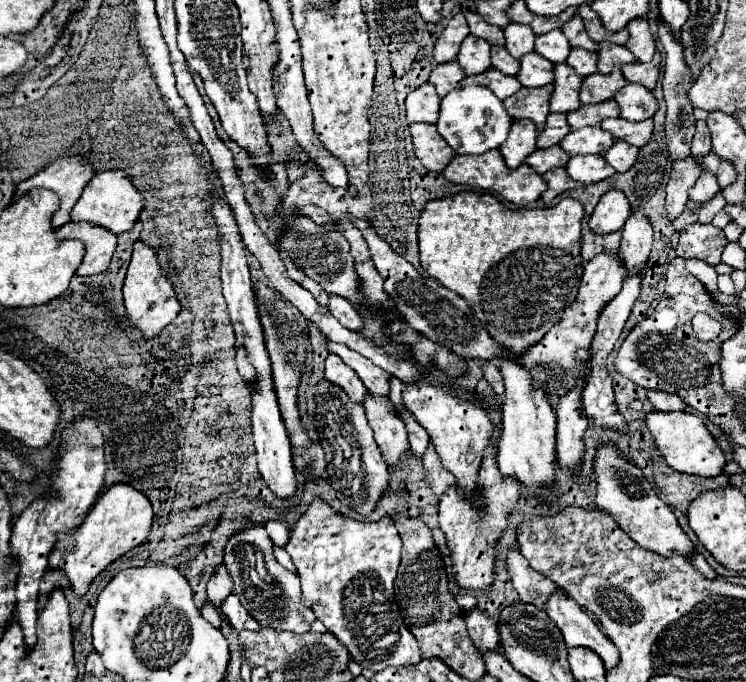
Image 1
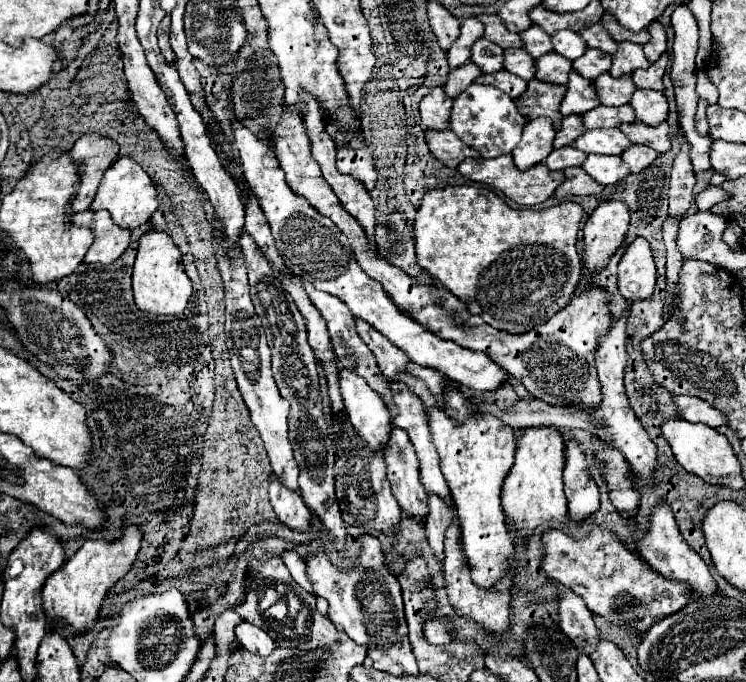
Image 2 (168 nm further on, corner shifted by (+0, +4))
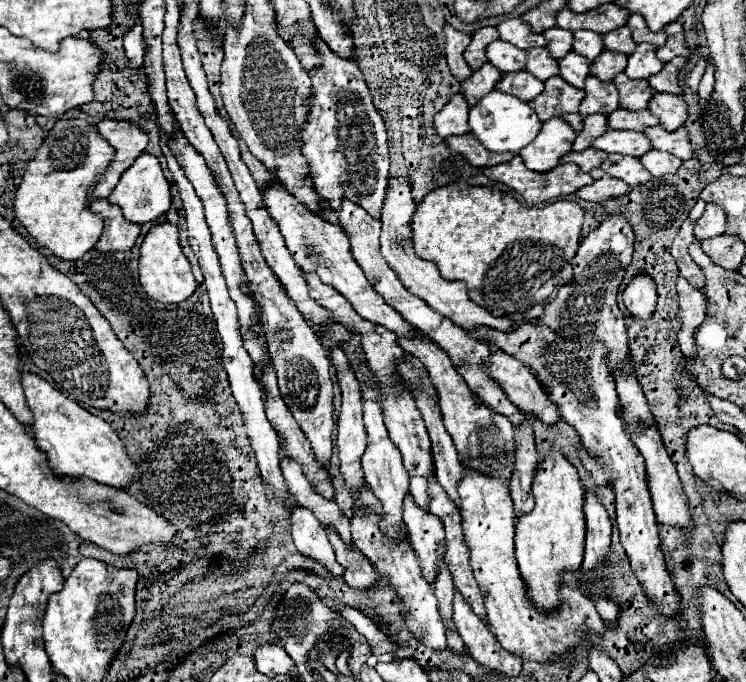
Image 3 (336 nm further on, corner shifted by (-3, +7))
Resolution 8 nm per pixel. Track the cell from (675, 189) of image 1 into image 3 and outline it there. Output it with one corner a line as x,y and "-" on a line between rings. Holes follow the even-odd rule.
678,274
678,318
680,318
680,330
678,330
678,344
684,356
694,356
694,330
698,324
704,322
704,294
700,294
698,288
690,286
690,282

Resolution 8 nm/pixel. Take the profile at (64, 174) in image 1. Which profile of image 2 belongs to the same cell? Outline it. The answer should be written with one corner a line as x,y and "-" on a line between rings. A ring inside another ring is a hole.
83,135
71,149
73,159
81,161
81,187
77,197
71,203
73,211
85,211
91,207
99,181
103,179
105,171
113,165
117,159
117,143
105,135

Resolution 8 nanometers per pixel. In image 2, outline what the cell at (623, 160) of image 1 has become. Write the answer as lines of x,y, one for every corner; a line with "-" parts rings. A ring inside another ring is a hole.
633,145
629,147
621,159
631,167
631,173
641,173
645,167
649,167
659,157
657,151
645,147
645,145

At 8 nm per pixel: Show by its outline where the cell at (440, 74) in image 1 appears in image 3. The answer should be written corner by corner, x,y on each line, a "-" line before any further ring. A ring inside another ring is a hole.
486,62
482,68
474,70
470,78
464,80
464,84
462,84
462,96
466,98
466,102
470,106
476,104
476,100
480,96
484,96
484,92
494,90
494,84
496,84
496,80
500,80
500,76
502,74
490,62

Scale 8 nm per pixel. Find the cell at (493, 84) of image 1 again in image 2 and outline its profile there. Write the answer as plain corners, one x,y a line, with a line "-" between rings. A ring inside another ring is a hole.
503,69
497,75
493,75
493,83
491,85
497,87
497,89
501,89
503,93
507,93
511,99
517,99
517,97
521,97
525,93
527,81

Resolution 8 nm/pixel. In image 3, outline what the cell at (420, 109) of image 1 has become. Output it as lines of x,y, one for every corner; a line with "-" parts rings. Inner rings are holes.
454,94
446,102
446,106
436,112
434,116
434,128
442,138
448,138
452,134
468,134
468,102
464,96

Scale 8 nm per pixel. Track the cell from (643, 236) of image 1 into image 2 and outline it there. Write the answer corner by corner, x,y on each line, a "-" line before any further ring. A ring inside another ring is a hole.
635,239
619,263
619,293
629,301
649,299
655,289
655,263
645,239

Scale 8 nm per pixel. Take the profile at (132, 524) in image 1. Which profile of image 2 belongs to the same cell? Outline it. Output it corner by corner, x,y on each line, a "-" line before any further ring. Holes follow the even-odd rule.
127,525
123,533
123,539
117,543
103,543
93,539
85,541
83,547
45,581
41,599
49,625
57,625
57,621
61,621
63,625
71,627
73,633
85,633
93,629
99,619
103,599
115,587
115,583
131,571
141,547
141,531
135,525

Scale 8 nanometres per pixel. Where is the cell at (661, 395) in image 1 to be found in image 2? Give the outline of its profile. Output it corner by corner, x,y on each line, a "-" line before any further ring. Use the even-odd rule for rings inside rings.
675,397
673,401
675,401
681,417
685,417
691,423
705,423
713,429
727,425
725,415
699,397

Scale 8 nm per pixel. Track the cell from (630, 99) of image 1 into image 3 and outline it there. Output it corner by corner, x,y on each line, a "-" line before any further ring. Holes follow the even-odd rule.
654,92
654,96
648,102
648,110
654,116
658,116
660,126
666,128
668,132
674,132
676,128
680,128
688,118
688,108
682,96
676,96
676,94

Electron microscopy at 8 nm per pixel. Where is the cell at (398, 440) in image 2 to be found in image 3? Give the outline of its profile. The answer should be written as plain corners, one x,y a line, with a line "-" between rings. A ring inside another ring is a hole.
406,494
402,514
410,542
420,558
422,576
432,584
436,578
436,558
444,554
444,526
438,516
420,508
412,494

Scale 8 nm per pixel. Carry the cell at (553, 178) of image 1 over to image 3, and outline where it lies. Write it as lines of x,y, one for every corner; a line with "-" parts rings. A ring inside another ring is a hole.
594,168
594,170
590,172
590,176
594,178
594,182
588,184
588,186
578,188
578,190
574,192
578,198
584,198
584,200
588,200
588,202
602,202
602,200
612,198
612,196
622,196
624,192
630,190
628,184
624,184
622,180
616,180
616,178
608,176
608,174
602,172
600,168

